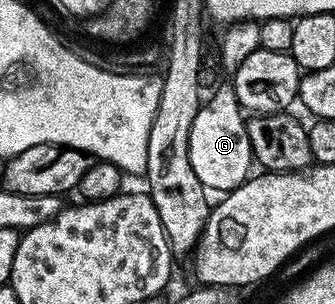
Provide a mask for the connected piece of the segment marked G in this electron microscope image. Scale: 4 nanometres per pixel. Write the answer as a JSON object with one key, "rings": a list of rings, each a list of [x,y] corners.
{"rings":[[[224,80],[216,92],[201,105],[190,130],[190,166],[207,191],[227,194],[243,184],[254,168],[245,113],[231,81]]]}

